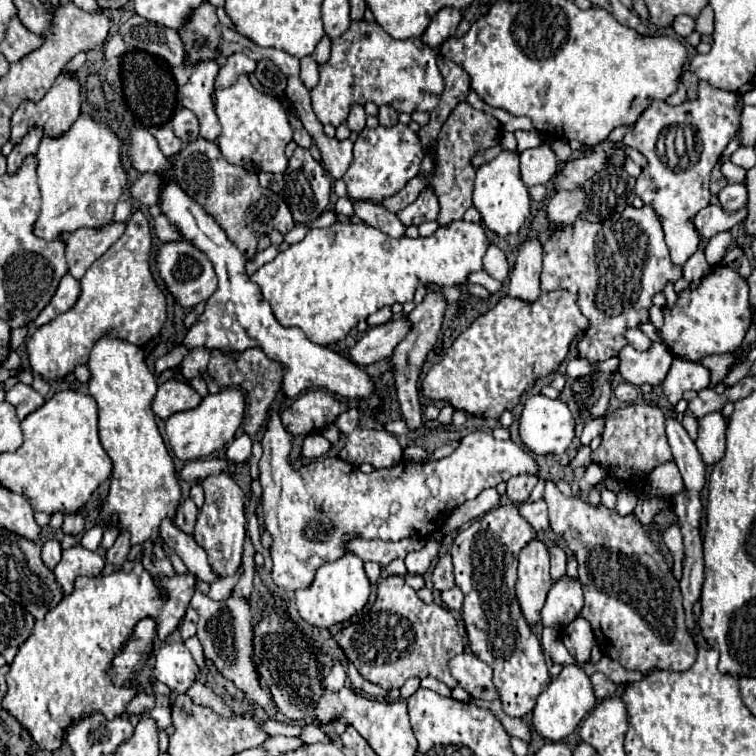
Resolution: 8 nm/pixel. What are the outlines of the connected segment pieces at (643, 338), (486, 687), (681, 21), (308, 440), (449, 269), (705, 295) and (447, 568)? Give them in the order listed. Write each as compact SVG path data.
M627 329L625 337L627 337L627 343L631 347L635 347L637 351L645 351L651 345L651 339L643 331L639 331L639 329Z
M473 653L455 655L449 661L449 671L457 679L459 687L463 687L471 697L479 699L497 699L497 691L493 685L493 671L487 663L479 661Z
M679 15L679 19L675 19L673 29L679 37L687 37L693 29L695 29L695 19L689 15Z
M307 435L303 441L303 455L309 459L321 457L331 449L331 443L323 435Z
M455 221L447 227L439 227L431 237L417 239L393 239L383 231L363 225L363 223L337 223L327 229L311 229L303 241L291 245L287 251L281 251L271 263L265 263L251 275L261 287L263 299L271 305L275 319L283 327L301 327L305 335L317 345L337 343L347 337L347 333L371 313L385 305L413 301L417 285L439 283L441 287L451 287L465 283L469 273L483 269L483 255L489 247L485 229L479 223Z
M715 265L713 271L701 279L699 287L695 289L683 289L675 307L663 307L663 327L659 329L659 337L663 341L663 345L681 359L687 361L701 361L707 355L723 355L723 353L733 353L735 349L741 347L745 333L751 325L751 305L749 305L749 285L747 281L735 273L731 267L727 265Z
M449 553L437 557L437 561L433 565L431 581L433 581L433 587L437 591L445 591L445 589L455 587L455 583L453 583L453 567L451 567L451 555Z

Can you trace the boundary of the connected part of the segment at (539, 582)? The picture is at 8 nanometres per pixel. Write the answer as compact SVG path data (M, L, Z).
M539 539L531 541L519 555L517 601L529 627L541 621L541 609L553 581L549 575L549 551Z

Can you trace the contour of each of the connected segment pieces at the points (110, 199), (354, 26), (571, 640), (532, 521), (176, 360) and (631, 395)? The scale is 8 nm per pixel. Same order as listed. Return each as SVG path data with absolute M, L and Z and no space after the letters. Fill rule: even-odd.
M81 113L71 129L59 137L43 137L37 151L39 167L39 189L41 189L41 215L35 223L35 235L43 239L55 239L59 235L69 235L79 227L101 227L113 219L113 209L127 187L127 173L121 163L121 137L103 121L95 119L91 113Z
M365 19L351 21L347 33L331 41L329 61L319 65L319 83L311 89L313 111L321 123L339 127L349 107L373 101L375 105L389 105L399 113L433 111L443 93L445 81L437 67L437 53L421 39L405 41L393 39L381 25Z
M573 619L561 633L567 651L575 657L577 663L587 663L591 659L591 647L595 645L595 635L587 619Z
M543 499L535 501L535 503L527 503L519 507L519 513L529 521L529 525L541 533L549 529L549 517L547 517L547 505L543 503Z
M183 345L176 346L167 353L165 357L161 357L161 359L155 361L155 371L157 371L157 373L163 373L163 371L169 369L169 367L179 367L184 357L189 352L190 350Z
M619 383L615 387L615 397L621 401L621 403L633 403L637 397L639 397L639 391L637 387L633 387L631 383Z

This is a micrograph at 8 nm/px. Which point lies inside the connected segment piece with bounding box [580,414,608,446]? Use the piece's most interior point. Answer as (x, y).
(595, 427)

